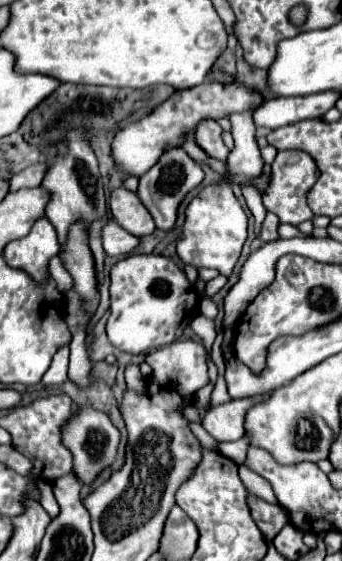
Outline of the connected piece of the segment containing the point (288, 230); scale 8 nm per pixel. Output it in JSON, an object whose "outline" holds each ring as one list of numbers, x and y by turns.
{"outline":[[280,224,278,228,280,238,287,239,293,237,308,237,311,234,304,234,296,226,290,224]]}

